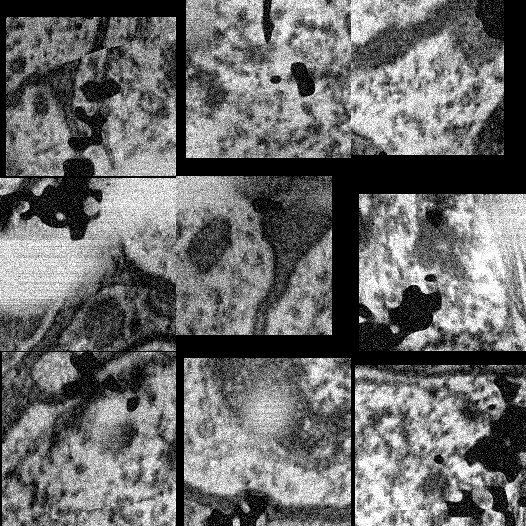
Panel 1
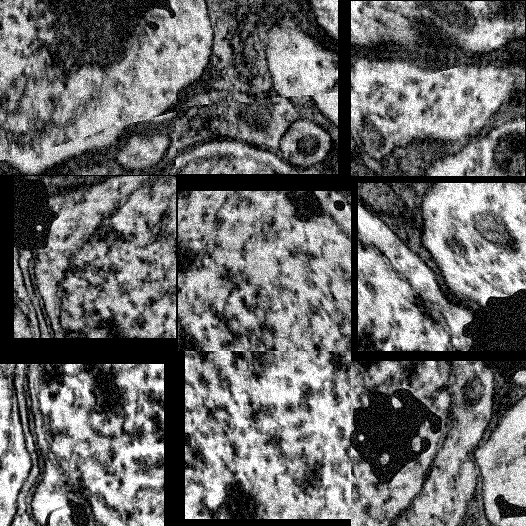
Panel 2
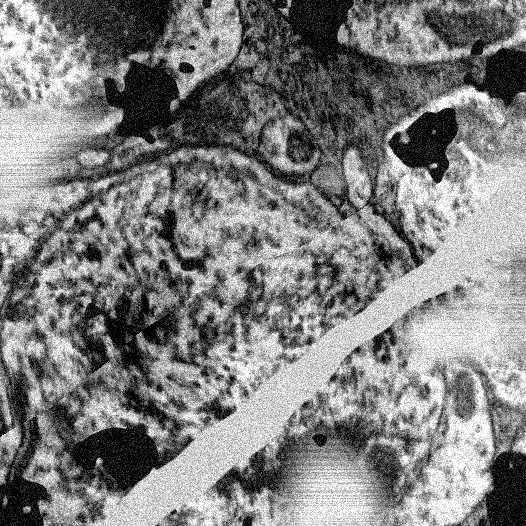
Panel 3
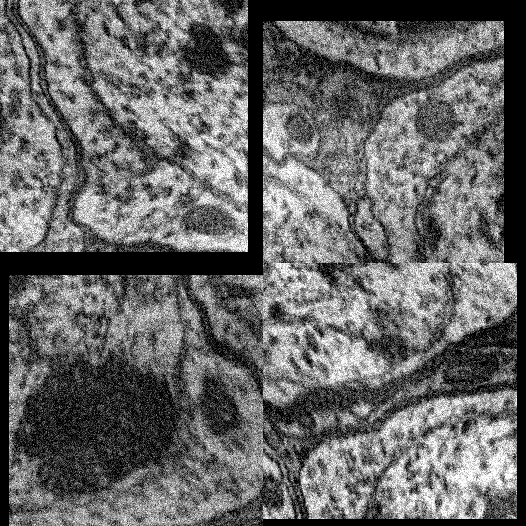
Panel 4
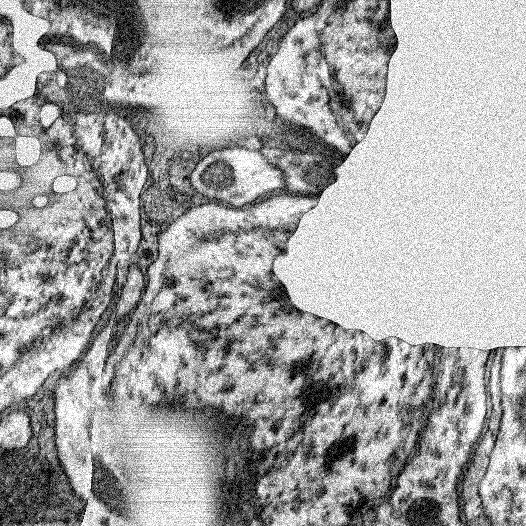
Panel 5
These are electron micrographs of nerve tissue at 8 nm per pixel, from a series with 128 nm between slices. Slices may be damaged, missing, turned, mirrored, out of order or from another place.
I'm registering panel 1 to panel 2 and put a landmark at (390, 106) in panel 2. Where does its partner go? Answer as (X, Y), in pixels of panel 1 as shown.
(468, 129)

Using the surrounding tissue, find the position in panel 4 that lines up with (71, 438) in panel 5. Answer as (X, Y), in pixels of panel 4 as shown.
(248, 441)

